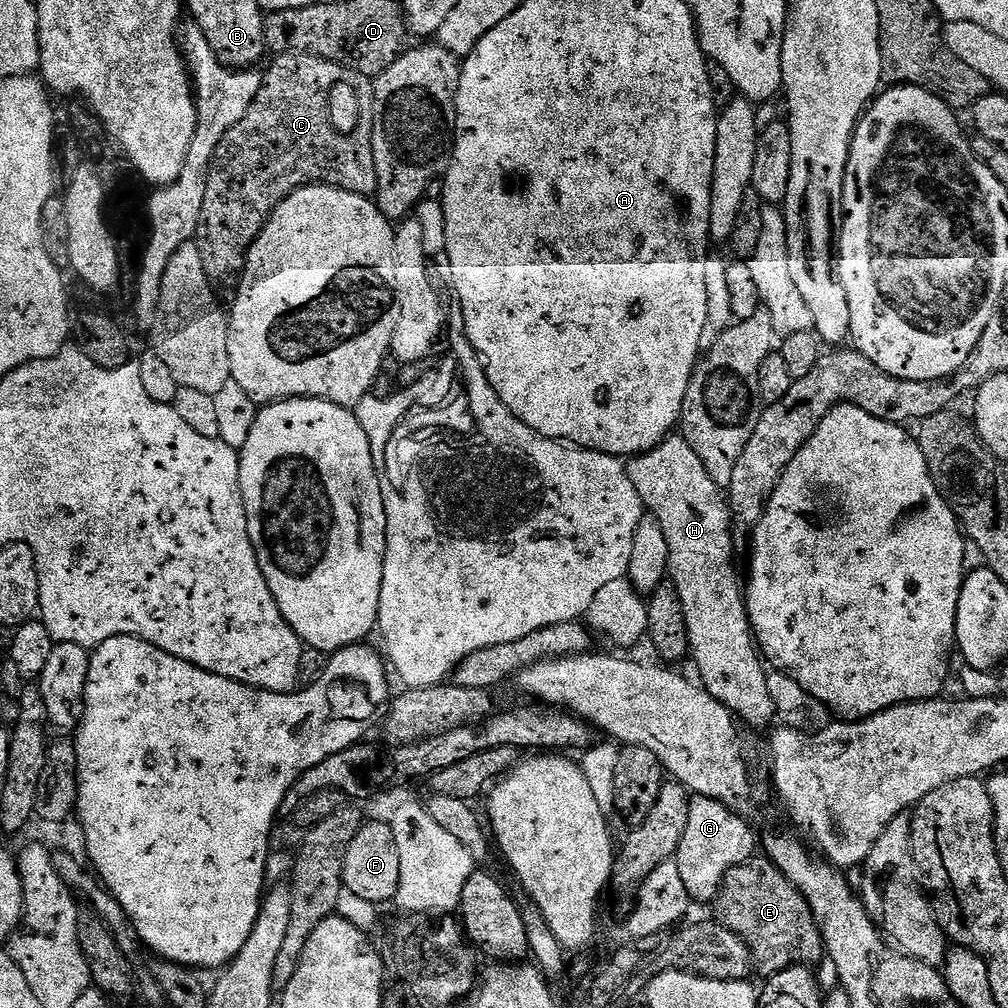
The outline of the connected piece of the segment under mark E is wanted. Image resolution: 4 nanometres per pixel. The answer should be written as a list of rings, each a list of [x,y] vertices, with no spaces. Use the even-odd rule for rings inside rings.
[[[753,858],[742,866],[734,866],[734,870],[730,870],[722,882],[720,893],[714,901],[715,908],[715,919],[738,934],[742,942],[746,942],[752,955],[753,969],[761,972],[761,977],[773,976],[787,968],[816,966],[820,959],[825,959],[824,939],[810,906],[804,901],[803,894],[786,878],[786,874],[782,874],[782,870],[778,870],[778,866],[767,858]]]

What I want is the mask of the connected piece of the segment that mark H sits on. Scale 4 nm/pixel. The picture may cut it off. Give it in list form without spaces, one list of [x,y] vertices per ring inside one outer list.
[[[680,434],[669,436],[654,450],[631,457],[626,467],[647,515],[658,518],[658,526],[662,526],[662,534],[666,534],[666,546],[670,550],[668,576],[670,583],[678,590],[678,598],[682,598],[682,610],[686,610],[690,660],[696,663],[699,683],[715,700],[722,702],[722,706],[729,708],[737,721],[745,725],[748,723],[752,728],[766,727],[776,720],[768,685],[769,669],[752,634],[741,577],[740,580],[736,577],[736,564],[732,561],[734,517],[725,493],[714,482],[714,478],[706,474],[706,466],[702,466],[702,458],[694,454],[694,446],[690,446],[690,442],[686,442]]]

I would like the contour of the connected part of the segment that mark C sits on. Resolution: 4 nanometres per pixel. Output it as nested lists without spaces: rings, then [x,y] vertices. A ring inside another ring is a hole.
[[[282,52],[263,73],[264,84],[258,90],[246,118],[238,122],[222,138],[218,150],[208,167],[206,198],[198,222],[194,243],[202,254],[202,266],[213,285],[239,285],[244,264],[252,243],[260,237],[264,223],[291,192],[307,188],[310,184],[328,184],[359,196],[375,197],[378,174],[374,170],[372,149],[372,114],[364,114],[358,130],[340,130],[332,118],[332,96],[336,84],[348,76],[348,68],[332,60],[311,56],[305,52]]]

